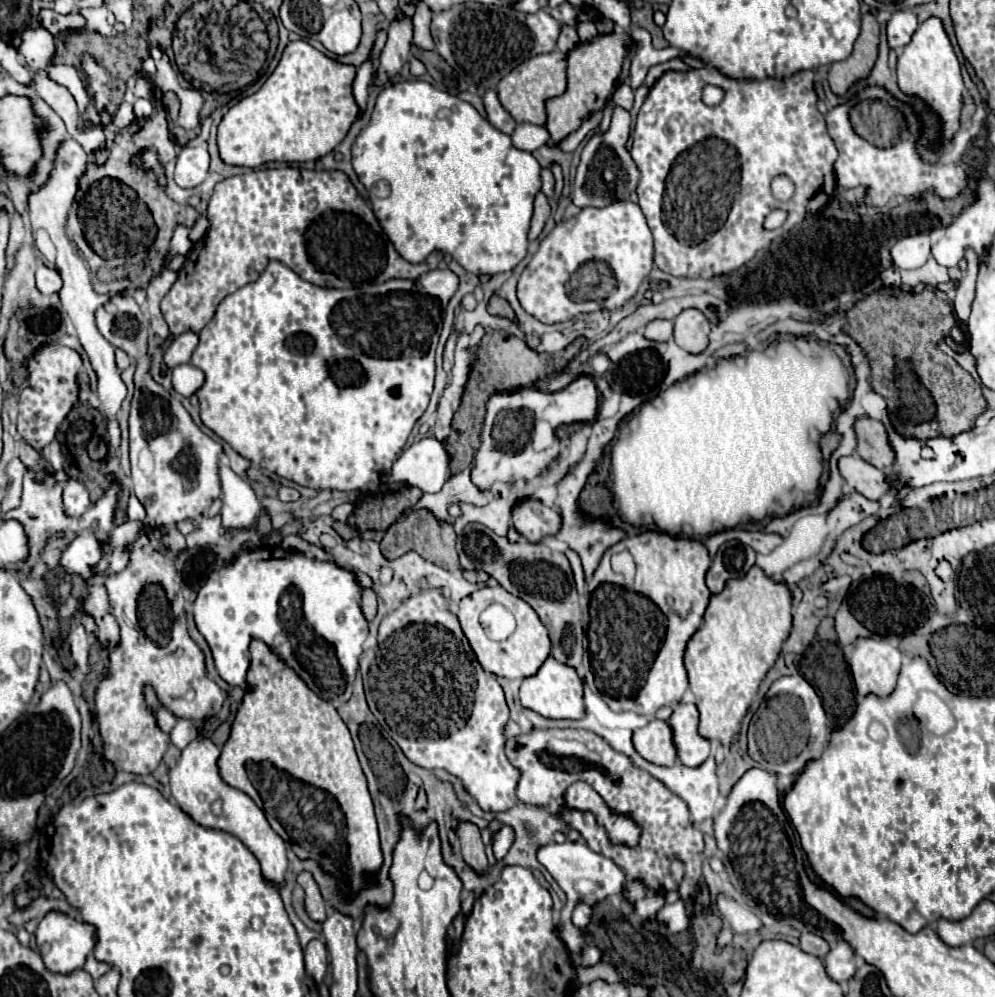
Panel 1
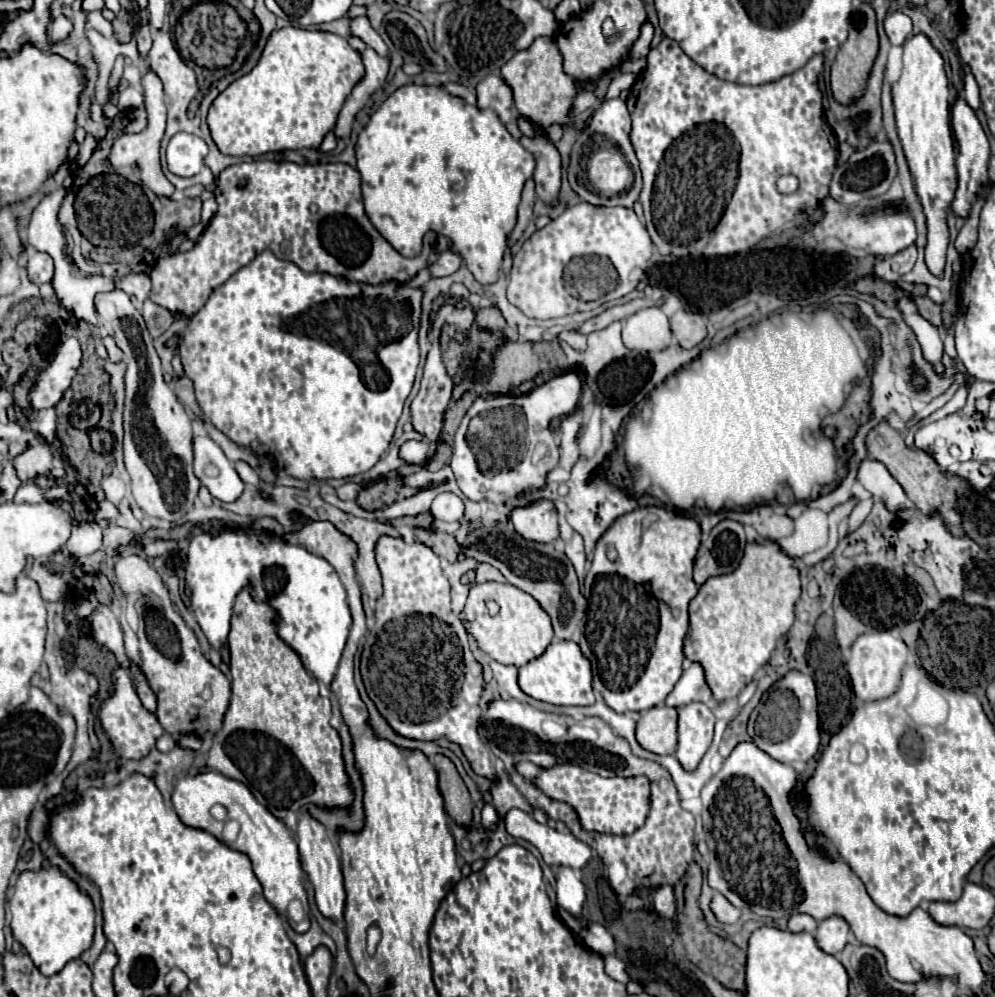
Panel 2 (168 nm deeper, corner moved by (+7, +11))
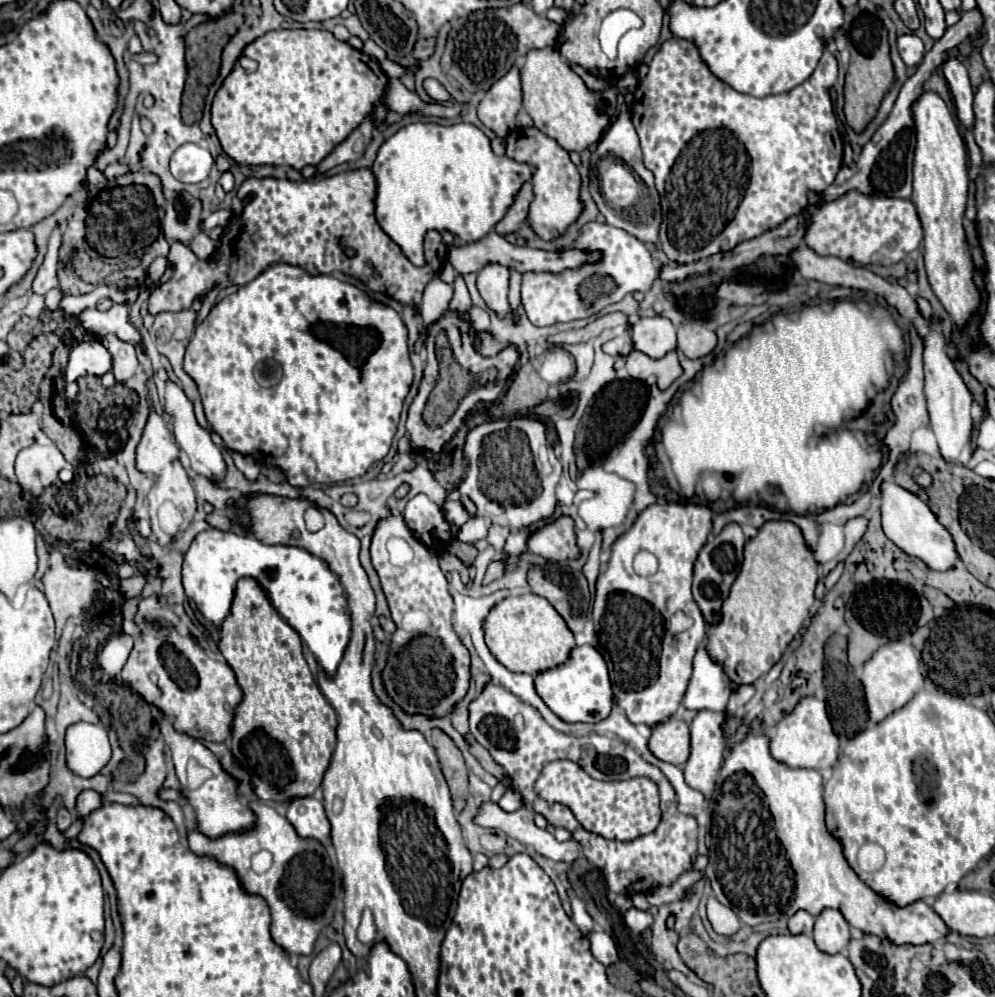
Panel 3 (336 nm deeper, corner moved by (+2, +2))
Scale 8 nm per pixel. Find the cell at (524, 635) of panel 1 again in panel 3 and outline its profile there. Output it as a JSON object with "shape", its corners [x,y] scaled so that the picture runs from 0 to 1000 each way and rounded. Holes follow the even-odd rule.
{"shape":[[[534,594],[524,598],[510,598],[499,604],[487,620],[485,634],[489,650],[510,672],[528,674],[534,678],[566,666],[578,648],[574,632],[558,614],[558,610],[548,600]]]}

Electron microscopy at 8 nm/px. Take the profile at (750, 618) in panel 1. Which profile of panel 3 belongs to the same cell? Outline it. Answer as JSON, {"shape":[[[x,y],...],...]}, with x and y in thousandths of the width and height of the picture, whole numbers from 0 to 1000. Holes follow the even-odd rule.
{"shape":[[[771,524],[749,548],[749,562],[733,598],[725,608],[725,622],[713,628],[709,650],[739,686],[759,686],[787,658],[803,634],[819,602],[821,564],[797,524]]]}

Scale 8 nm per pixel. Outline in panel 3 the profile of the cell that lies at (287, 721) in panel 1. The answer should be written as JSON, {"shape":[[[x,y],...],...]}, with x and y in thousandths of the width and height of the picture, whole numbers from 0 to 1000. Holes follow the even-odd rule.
{"shape":[[[254,580],[240,582],[232,616],[222,630],[220,652],[244,692],[244,702],[236,710],[232,728],[232,756],[248,770],[254,794],[264,804],[280,804],[282,808],[288,808],[296,800],[315,798],[315,792],[325,784],[325,776],[333,764],[333,754],[337,752],[339,716],[315,682],[315,676],[305,660],[301,636],[278,616]]]}

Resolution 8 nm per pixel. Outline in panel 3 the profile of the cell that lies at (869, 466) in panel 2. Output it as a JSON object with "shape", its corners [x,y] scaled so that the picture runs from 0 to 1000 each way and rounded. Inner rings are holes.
{"shape":[[[895,481],[885,483],[885,502],[887,502],[885,506],[887,532],[897,546],[902,546],[914,558],[932,564],[932,568],[938,572],[954,572],[958,566],[962,566],[960,546],[954,534],[942,524],[938,514],[932,510],[932,506],[928,506],[920,495],[912,493],[910,489],[902,487]]]}

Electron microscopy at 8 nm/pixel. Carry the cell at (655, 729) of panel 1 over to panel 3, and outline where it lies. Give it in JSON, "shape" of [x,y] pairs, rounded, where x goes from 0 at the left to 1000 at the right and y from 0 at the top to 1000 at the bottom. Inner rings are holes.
{"shape":[[[674,718],[672,722],[656,728],[652,740],[652,752],[666,764],[684,768],[692,760],[692,730],[690,726]]]}

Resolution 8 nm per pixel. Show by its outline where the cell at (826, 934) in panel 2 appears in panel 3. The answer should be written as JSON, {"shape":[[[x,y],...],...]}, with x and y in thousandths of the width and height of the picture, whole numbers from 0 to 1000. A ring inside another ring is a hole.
{"shape":[[[827,913],[819,921],[819,935],[817,943],[823,953],[831,957],[843,957],[855,943],[853,927],[849,925],[847,917],[843,913]]]}

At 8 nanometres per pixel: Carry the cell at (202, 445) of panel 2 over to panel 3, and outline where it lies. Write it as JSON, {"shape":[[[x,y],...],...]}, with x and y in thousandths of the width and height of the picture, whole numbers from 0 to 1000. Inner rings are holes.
{"shape":[[[168,383],[168,389],[166,389],[166,413],[174,419],[174,435],[176,435],[176,441],[180,445],[180,449],[188,455],[190,459],[190,467],[196,475],[200,477],[206,477],[208,481],[222,481],[228,473],[228,465],[224,461],[224,455],[220,451],[220,447],[214,445],[212,441],[212,435],[208,435],[196,421],[196,415],[194,415],[194,405],[188,401],[188,397],[184,395],[184,391],[180,389],[180,385],[176,383]]]}

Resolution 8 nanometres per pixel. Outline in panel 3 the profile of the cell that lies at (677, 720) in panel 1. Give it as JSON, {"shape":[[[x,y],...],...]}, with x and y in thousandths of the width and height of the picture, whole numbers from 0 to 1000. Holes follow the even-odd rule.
{"shape":[[[743,688],[743,690],[737,692],[735,702],[733,702],[733,706],[731,706],[731,710],[729,710],[727,714],[719,716],[719,714],[713,714],[713,712],[705,712],[705,714],[696,720],[696,724],[694,724],[694,728],[692,728],[692,732],[694,732],[694,756],[692,756],[692,762],[688,764],[688,772],[686,772],[686,774],[688,774],[688,784],[690,784],[694,790],[707,794],[711,800],[715,798],[717,784],[719,784],[719,778],[721,778],[721,772],[723,772],[723,766],[725,766],[725,756],[727,756],[727,750],[729,750],[727,726],[731,724],[731,720],[733,720],[737,714],[741,714],[743,710],[747,710],[747,706],[749,706],[757,696],[759,696],[759,690],[757,690],[757,688]]]}

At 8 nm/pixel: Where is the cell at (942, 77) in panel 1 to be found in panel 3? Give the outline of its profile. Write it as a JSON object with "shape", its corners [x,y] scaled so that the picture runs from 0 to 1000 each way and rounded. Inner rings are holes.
{"shape":[[[928,92],[916,106],[920,122],[920,156],[918,156],[918,205],[922,207],[928,225],[930,271],[934,285],[944,303],[960,319],[962,329],[968,329],[976,313],[984,307],[984,293],[976,281],[978,263],[968,231],[968,213],[972,205],[972,148],[964,128],[942,92]]]}

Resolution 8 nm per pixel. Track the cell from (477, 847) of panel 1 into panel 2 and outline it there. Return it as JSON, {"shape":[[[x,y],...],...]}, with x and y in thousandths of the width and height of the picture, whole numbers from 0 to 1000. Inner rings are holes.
{"shape":[[[436,757],[434,767],[440,773],[440,785],[442,785],[442,795],[446,799],[446,807],[450,817],[462,825],[462,827],[472,827],[474,823],[474,803],[472,795],[458,773],[458,767],[446,759],[446,757]]]}

